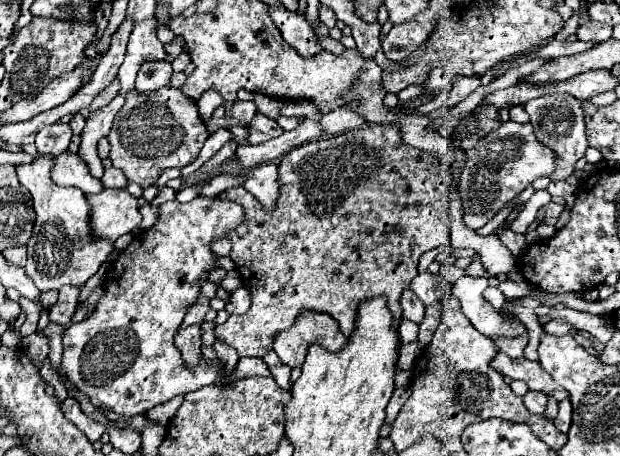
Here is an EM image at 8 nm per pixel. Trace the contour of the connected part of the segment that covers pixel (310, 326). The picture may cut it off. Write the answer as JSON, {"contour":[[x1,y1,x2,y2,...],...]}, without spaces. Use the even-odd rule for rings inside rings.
{"contour":[[303,311,295,319,293,327,289,327,287,331,279,331,273,337,273,351,285,365,295,369,303,365,307,347,311,343,319,343,329,351,339,351,347,343,347,337,341,333,337,321,331,315]]}

